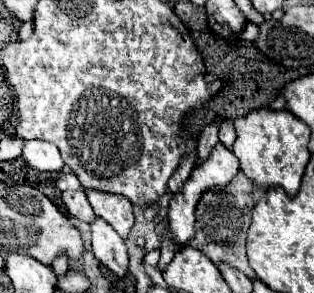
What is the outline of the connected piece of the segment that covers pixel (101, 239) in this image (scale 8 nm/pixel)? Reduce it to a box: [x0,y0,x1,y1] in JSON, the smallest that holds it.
[91,221,129,277]

